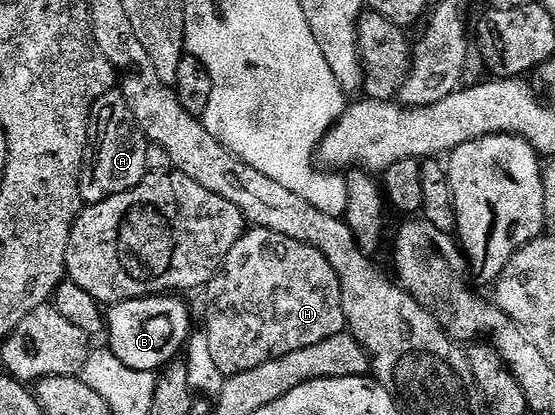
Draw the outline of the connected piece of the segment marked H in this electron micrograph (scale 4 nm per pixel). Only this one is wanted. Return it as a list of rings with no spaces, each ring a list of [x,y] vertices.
[[[251,227],[244,231],[237,245],[229,249],[225,261],[219,266],[219,272],[207,284],[205,294],[207,294],[207,355],[223,377],[245,373],[245,369],[257,369],[257,365],[265,365],[265,361],[273,361],[277,357],[285,357],[285,353],[294,353],[296,349],[309,349],[309,345],[317,345],[329,337],[344,334],[347,325],[345,309],[341,305],[341,281],[333,265],[329,265],[329,261],[325,261],[325,257],[317,249],[301,241],[293,241],[293,237],[285,237],[285,233],[273,233],[273,229]]]

